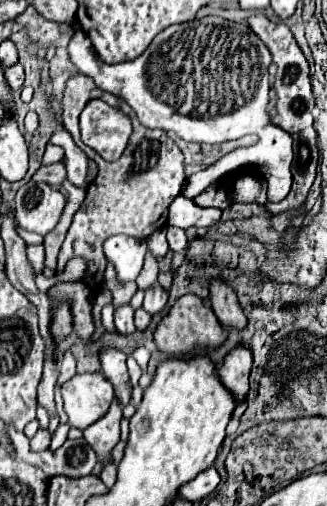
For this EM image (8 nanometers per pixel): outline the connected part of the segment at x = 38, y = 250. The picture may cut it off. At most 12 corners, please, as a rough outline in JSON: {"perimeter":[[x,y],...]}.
{"perimeter":[[27,245],[26,256],[32,274],[45,268],[45,251],[41,245]]}

